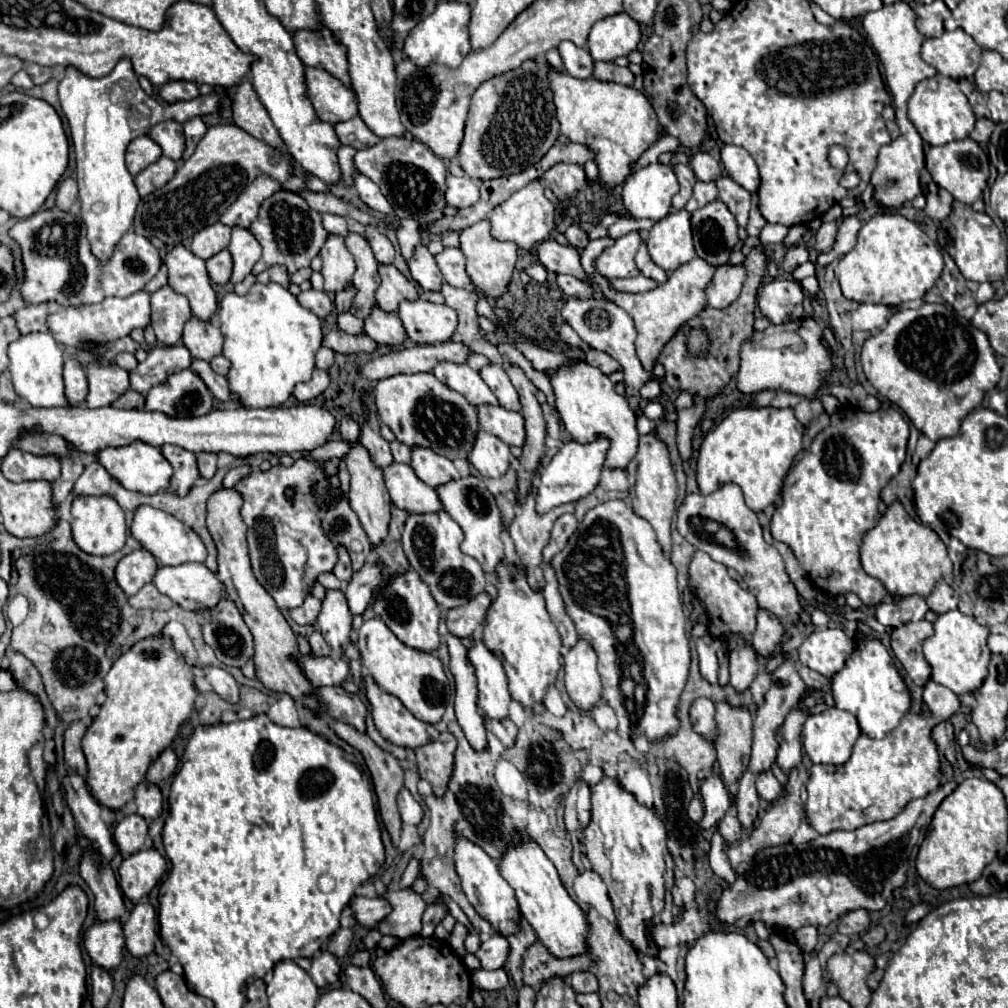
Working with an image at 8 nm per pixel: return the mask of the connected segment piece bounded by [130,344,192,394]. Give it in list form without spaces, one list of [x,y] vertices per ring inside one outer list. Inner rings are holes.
[[[156,344],[144,362],[130,370],[130,390],[146,394],[154,384],[164,382],[170,374],[188,368],[192,356],[184,344],[162,346]]]

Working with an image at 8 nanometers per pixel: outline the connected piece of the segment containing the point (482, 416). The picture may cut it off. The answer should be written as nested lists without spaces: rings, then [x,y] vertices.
[[[484,404],[478,406],[478,422],[482,430],[498,436],[508,446],[524,444],[524,418],[520,412],[512,412],[502,406]]]

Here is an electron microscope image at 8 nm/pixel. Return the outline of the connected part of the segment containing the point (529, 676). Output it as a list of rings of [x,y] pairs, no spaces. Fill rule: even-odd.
[[[502,560],[496,566],[496,588],[498,594],[484,620],[484,644],[502,660],[512,698],[522,706],[532,708],[542,702],[544,688],[554,684],[560,670],[560,634],[546,612],[542,592],[528,586],[524,568]]]

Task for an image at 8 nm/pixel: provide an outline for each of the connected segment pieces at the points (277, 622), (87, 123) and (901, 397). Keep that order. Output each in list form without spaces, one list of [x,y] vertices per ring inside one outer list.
[[[218,490],[208,500],[208,530],[214,538],[214,544],[218,548],[218,580],[226,588],[226,596],[234,600],[240,614],[244,616],[246,626],[250,628],[254,636],[254,664],[256,664],[256,678],[274,692],[286,692],[292,698],[300,698],[308,708],[314,708],[320,712],[320,704],[314,698],[304,698],[306,692],[312,690],[306,676],[300,672],[298,664],[294,662],[294,656],[298,654],[296,648],[296,634],[280,614],[278,606],[274,604],[272,596],[258,584],[258,580],[252,574],[248,548],[246,548],[246,524],[240,518],[240,506],[242,498],[240,494],[232,490]]]
[[[122,58],[116,64],[116,68],[108,76],[102,76],[102,78],[90,78],[86,74],[78,72],[76,68],[66,68],[66,76],[58,86],[58,94],[60,94],[62,112],[64,112],[68,126],[70,126],[70,136],[72,136],[74,154],[76,154],[76,174],[78,174],[78,188],[80,188],[80,202],[82,202],[80,214],[82,214],[82,220],[88,228],[88,240],[92,244],[92,250],[104,262],[110,258],[110,254],[112,254],[114,246],[120,242],[120,238],[132,228],[136,206],[140,202],[132,174],[124,166],[124,152],[126,152],[128,142],[132,138],[138,138],[140,134],[148,134],[150,128],[156,126],[158,122],[176,120],[176,122],[184,124],[196,116],[206,116],[206,114],[216,112],[218,110],[218,96],[216,94],[198,96],[198,98],[192,98],[188,102],[174,102],[174,104],[162,106],[154,98],[144,94],[144,90],[138,84],[138,76],[134,74],[128,58]]]
[[[922,304],[922,308],[908,308],[896,312],[880,334],[870,336],[862,346],[862,368],[868,382],[890,402],[894,402],[910,422],[930,440],[950,438],[958,434],[962,418],[980,406],[984,394],[1000,380],[1000,366],[996,354],[982,330],[970,320],[958,316],[948,304]]]

